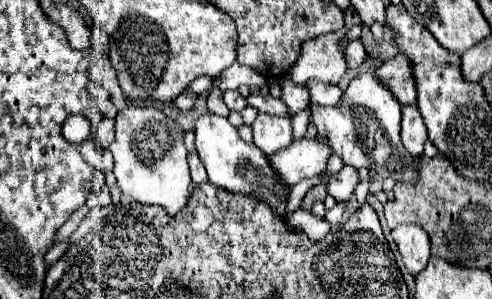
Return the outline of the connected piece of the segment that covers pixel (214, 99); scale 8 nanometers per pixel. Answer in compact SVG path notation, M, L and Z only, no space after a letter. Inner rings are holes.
M218 76L218 78L214 78L214 82L212 82L212 90L210 90L210 94L208 94L206 102L208 102L208 110L210 110L212 114L228 116L228 114L230 114L230 110L228 110L228 106L226 106L226 102L224 102L224 98L222 98L220 80L222 80L220 76Z

